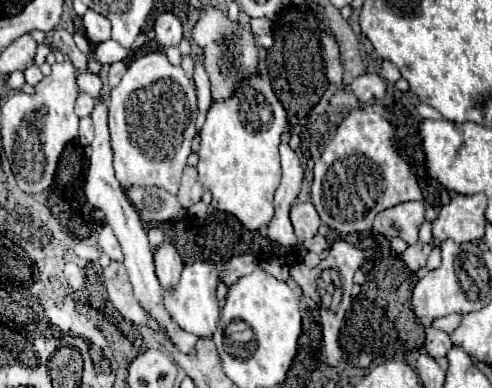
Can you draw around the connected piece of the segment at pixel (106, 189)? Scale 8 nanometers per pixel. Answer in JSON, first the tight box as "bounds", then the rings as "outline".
{"bounds":[85,101,197,355],"outline":[[[99,101],[91,113],[93,117],[93,123],[95,123],[95,139],[91,143],[92,154],[90,156],[90,163],[87,168],[85,178],[85,197],[87,197],[87,203],[91,207],[97,207],[105,213],[107,217],[107,225],[111,225],[111,229],[115,231],[115,237],[119,239],[121,247],[123,247],[123,253],[125,253],[125,267],[129,271],[129,277],[131,277],[131,283],[133,283],[133,295],[135,299],[141,303],[141,307],[149,313],[151,319],[157,321],[157,325],[167,333],[169,341],[181,351],[181,353],[187,353],[187,355],[193,355],[195,353],[195,343],[197,343],[197,337],[193,337],[191,333],[183,331],[175,321],[173,317],[169,315],[169,311],[165,309],[165,303],[163,303],[163,287],[159,285],[159,279],[155,275],[155,265],[153,265],[153,251],[151,251],[151,245],[147,241],[147,231],[137,215],[137,211],[133,209],[133,205],[129,203],[129,199],[125,197],[119,181],[115,179],[115,171],[113,171],[113,149],[111,149],[111,143],[109,143],[109,127],[107,127],[107,101]]]}

